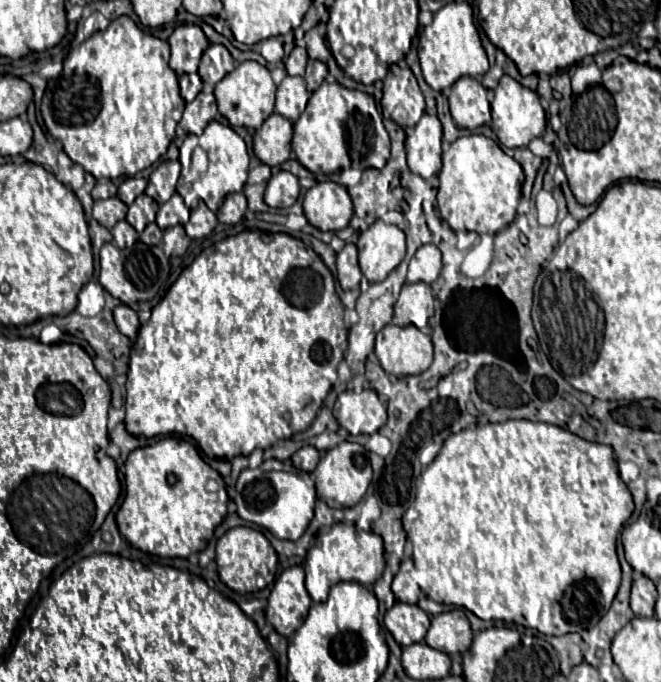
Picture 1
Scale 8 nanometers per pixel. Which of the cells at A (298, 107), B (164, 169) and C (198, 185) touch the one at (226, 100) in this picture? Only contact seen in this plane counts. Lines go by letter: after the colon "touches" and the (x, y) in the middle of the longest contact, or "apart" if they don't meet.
A: touches (274, 98)
B: apart
C: touches (229, 124)

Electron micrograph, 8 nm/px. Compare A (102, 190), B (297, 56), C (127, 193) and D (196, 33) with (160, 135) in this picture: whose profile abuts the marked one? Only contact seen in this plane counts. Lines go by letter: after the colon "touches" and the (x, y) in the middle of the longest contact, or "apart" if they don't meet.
A: touches (106, 179)
B: apart
C: touches (129, 177)
D: touches (169, 58)

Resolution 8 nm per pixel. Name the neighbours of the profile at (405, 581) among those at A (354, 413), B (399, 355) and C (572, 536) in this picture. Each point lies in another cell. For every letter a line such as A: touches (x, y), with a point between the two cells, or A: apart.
A: apart
B: apart
C: touches (416, 576)

